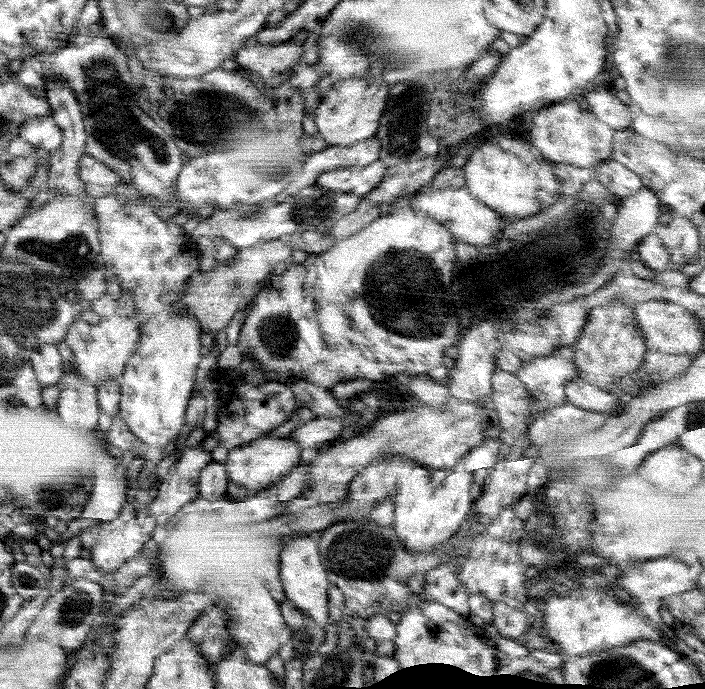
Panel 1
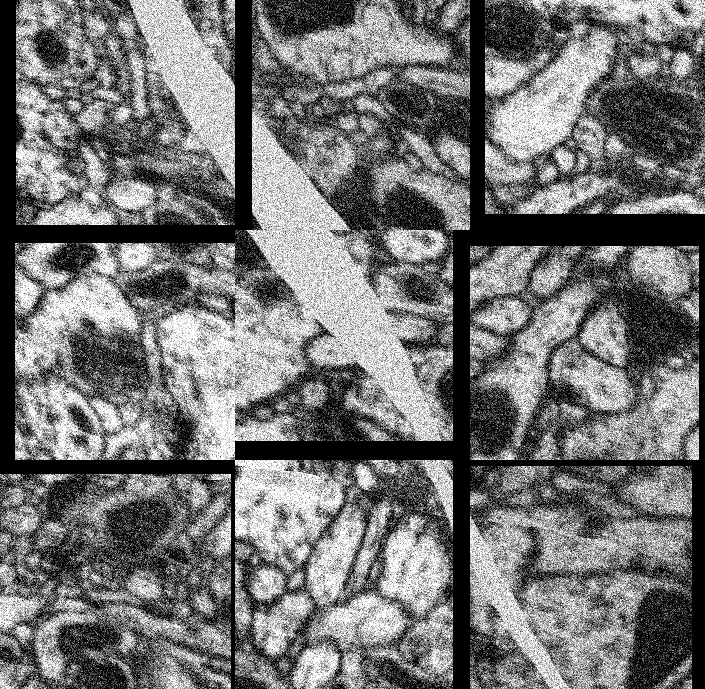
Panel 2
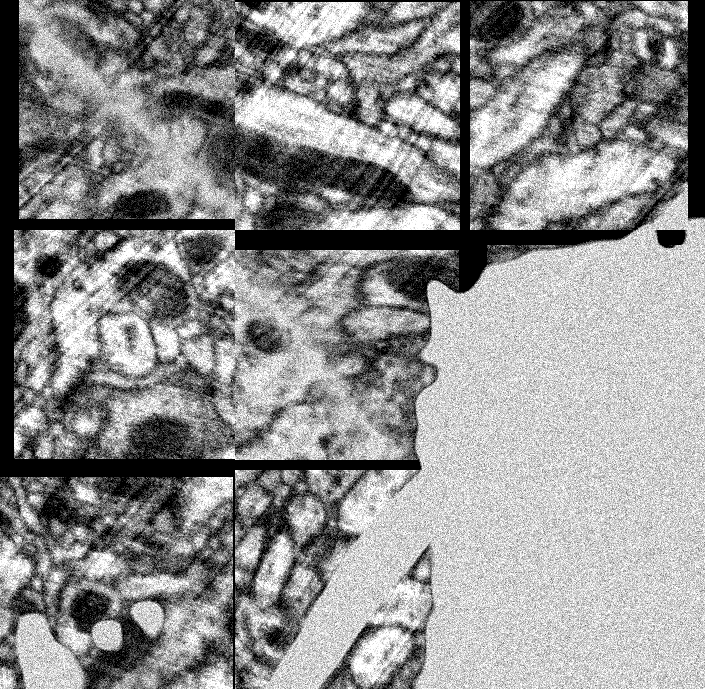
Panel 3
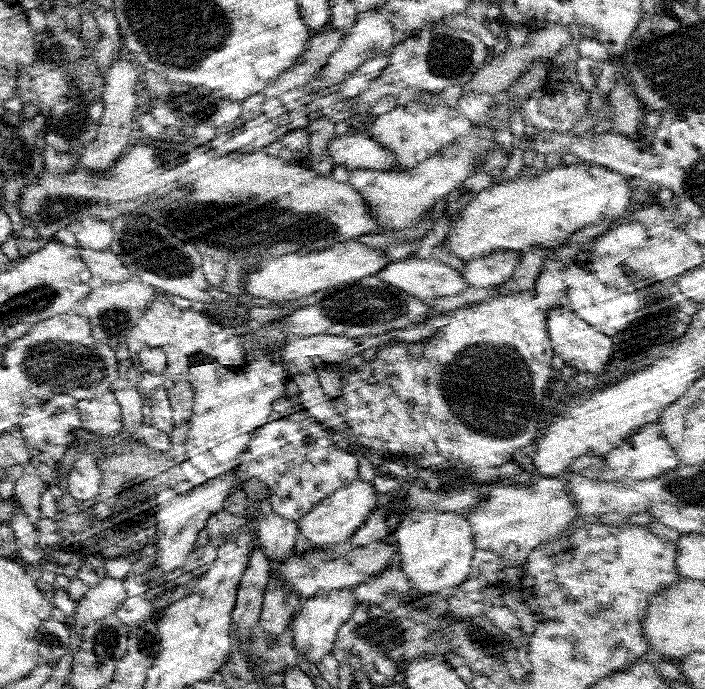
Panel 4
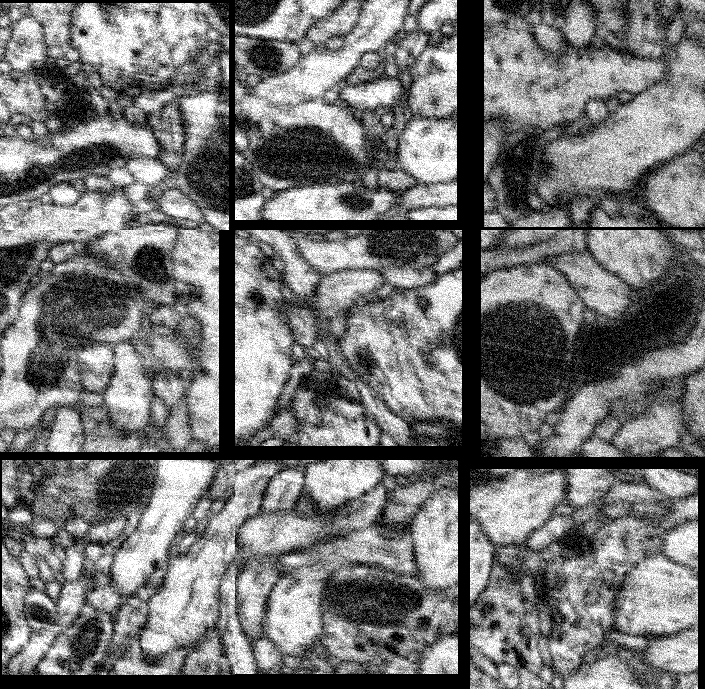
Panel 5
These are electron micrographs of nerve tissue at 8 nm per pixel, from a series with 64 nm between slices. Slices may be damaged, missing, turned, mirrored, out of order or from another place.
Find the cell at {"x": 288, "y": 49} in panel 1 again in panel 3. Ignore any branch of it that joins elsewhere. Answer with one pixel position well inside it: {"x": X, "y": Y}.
{"x": 412, "y": 111}

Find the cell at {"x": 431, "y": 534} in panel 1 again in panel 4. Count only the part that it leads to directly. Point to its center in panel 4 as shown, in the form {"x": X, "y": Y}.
{"x": 437, "y": 545}

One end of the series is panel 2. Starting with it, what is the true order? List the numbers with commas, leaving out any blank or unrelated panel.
2, 3, 4, 5, 1

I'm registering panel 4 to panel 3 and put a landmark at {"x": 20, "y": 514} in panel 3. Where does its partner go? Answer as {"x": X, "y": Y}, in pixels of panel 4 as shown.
{"x": 42, "y": 551}

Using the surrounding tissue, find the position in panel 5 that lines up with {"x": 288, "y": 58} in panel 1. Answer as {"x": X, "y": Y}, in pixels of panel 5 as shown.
{"x": 375, "y": 97}

